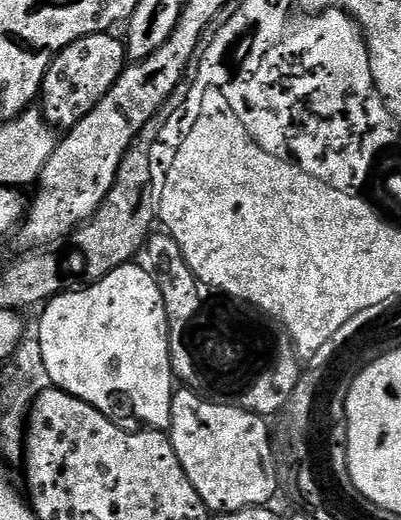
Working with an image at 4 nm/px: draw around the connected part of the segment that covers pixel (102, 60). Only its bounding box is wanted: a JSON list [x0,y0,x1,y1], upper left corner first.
[39,32,127,130]

